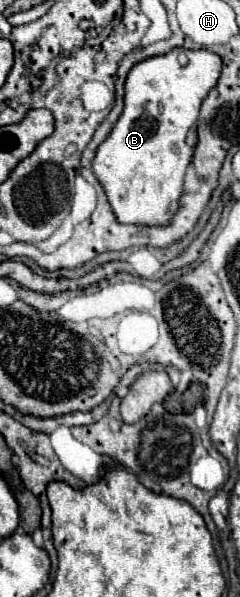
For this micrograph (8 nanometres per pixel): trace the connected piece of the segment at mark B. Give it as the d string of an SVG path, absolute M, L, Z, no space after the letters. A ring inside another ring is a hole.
M176 48L132 66L124 84L124 110L92 160L92 170L118 222L144 226L166 224L178 210L178 198L184 190L184 172L198 142L198 110L206 94L216 86L220 70L220 56L204 48ZM180 52L188 56L186 66L178 62Z

